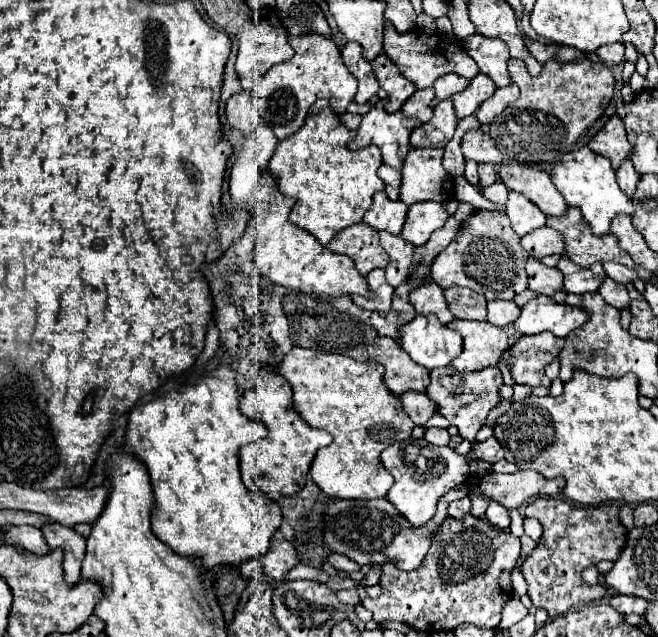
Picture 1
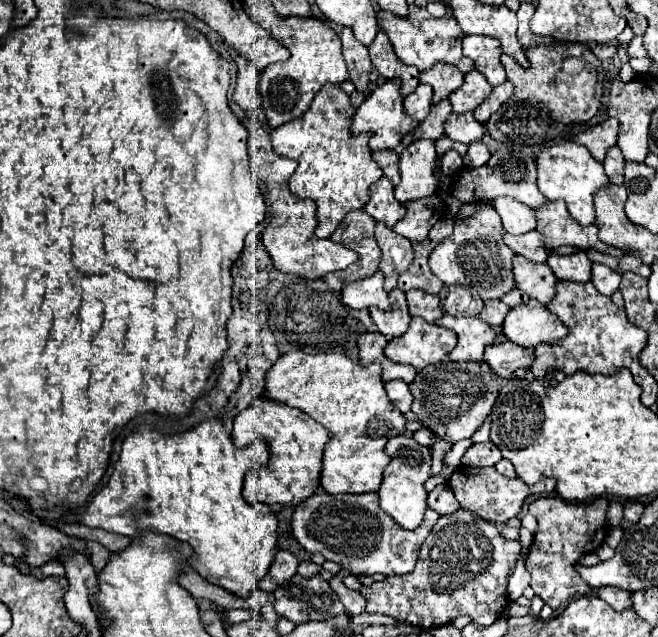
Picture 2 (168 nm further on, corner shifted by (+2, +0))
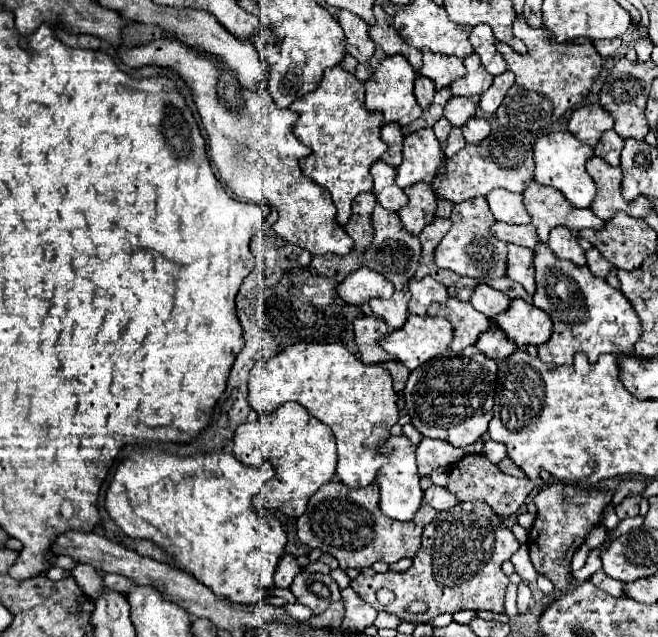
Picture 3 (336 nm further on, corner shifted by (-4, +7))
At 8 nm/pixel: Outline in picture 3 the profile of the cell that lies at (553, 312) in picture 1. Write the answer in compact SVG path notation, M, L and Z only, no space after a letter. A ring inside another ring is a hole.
M514 299L510 309L494 319L516 345L542 345L550 339L554 327L548 313L522 299Z

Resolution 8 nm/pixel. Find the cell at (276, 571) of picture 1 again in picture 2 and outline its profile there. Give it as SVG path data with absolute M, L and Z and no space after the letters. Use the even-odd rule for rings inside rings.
M286 550L276 552L266 578L260 582L260 588L264 592L274 592L280 584L284 584L286 580L290 580L296 574L296 568L298 568L298 560L294 554L286 552Z

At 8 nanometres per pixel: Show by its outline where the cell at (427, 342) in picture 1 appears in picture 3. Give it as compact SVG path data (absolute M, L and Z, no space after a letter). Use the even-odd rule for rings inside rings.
M408 315L402 329L390 331L382 341L382 349L402 361L410 371L444 353L452 343L454 329L450 321L432 315Z

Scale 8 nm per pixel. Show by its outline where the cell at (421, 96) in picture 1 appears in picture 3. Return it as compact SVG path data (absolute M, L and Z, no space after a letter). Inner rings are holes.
M416 77L416 85L414 85L414 95L416 95L416 101L422 109L428 109L430 103L432 103L432 97L436 93L436 87L434 87L434 81L426 79L426 77Z

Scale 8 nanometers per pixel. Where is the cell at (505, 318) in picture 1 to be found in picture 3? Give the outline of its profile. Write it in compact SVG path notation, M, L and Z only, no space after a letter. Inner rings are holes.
M482 283L482 285L478 285L478 291L474 291L474 297L470 299L470 303L472 303L474 309L478 309L488 319L492 319L492 317L496 317L500 313L506 313L512 299L506 297L504 293L500 293L498 289L494 291L490 285Z

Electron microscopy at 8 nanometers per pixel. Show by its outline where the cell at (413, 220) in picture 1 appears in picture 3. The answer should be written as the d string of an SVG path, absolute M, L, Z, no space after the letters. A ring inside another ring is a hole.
M418 183L404 189L408 195L408 205L398 211L402 225L412 235L418 235L436 217L436 193L430 185Z

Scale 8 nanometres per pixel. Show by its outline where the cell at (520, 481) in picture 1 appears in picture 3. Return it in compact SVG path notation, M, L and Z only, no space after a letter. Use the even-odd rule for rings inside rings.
M464 455L452 469L450 469L450 477L448 477L448 485L446 489L450 493L454 493L458 497L458 501L484 501L488 503L494 513L498 517L510 517L514 515L526 501L528 493L534 489L534 487L540 487L540 485L546 485L548 479L552 475L542 471L540 477L536 481L524 477L524 479L516 479L512 475L506 475L498 469L498 465L490 463L484 455Z

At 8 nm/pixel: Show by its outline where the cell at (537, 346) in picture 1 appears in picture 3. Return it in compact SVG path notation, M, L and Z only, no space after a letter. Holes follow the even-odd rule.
M490 327L486 333L482 333L482 337L478 339L478 345L476 345L486 357L494 359L494 361L500 361L500 359L506 359L510 357L514 351L518 351L518 345L512 343L506 333L502 333L500 329L496 327Z

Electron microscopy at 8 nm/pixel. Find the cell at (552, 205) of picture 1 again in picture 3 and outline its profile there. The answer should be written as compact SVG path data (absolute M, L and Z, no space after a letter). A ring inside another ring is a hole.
M492 129L490 137L482 141L482 145L466 143L462 153L446 159L446 175L442 179L434 179L432 189L438 197L444 197L452 203L462 203L466 199L474 199L478 195L488 195L492 189L502 187L514 193L524 193L526 185L534 181L534 155L532 147L542 135L542 129L528 131L528 129Z

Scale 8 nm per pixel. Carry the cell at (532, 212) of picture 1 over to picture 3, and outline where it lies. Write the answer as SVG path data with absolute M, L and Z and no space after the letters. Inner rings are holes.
M494 189L486 195L490 211L494 213L496 221L512 223L512 225L528 225L530 215L524 207L524 197L520 193L510 193L506 189Z

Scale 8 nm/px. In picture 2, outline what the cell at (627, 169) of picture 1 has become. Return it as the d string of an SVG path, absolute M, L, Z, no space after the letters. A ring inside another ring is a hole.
M614 146L614 148L610 148L608 150L608 156L604 158L604 170L606 170L606 176L610 178L610 182L612 184L624 184L624 156L622 156L622 152L620 152L620 148L618 146Z

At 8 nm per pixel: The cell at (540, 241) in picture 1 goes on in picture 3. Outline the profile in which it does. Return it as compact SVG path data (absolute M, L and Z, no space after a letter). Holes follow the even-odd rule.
M494 223L494 235L500 241L522 245L536 249L540 245L540 239L534 231L534 225L508 225L508 223Z

